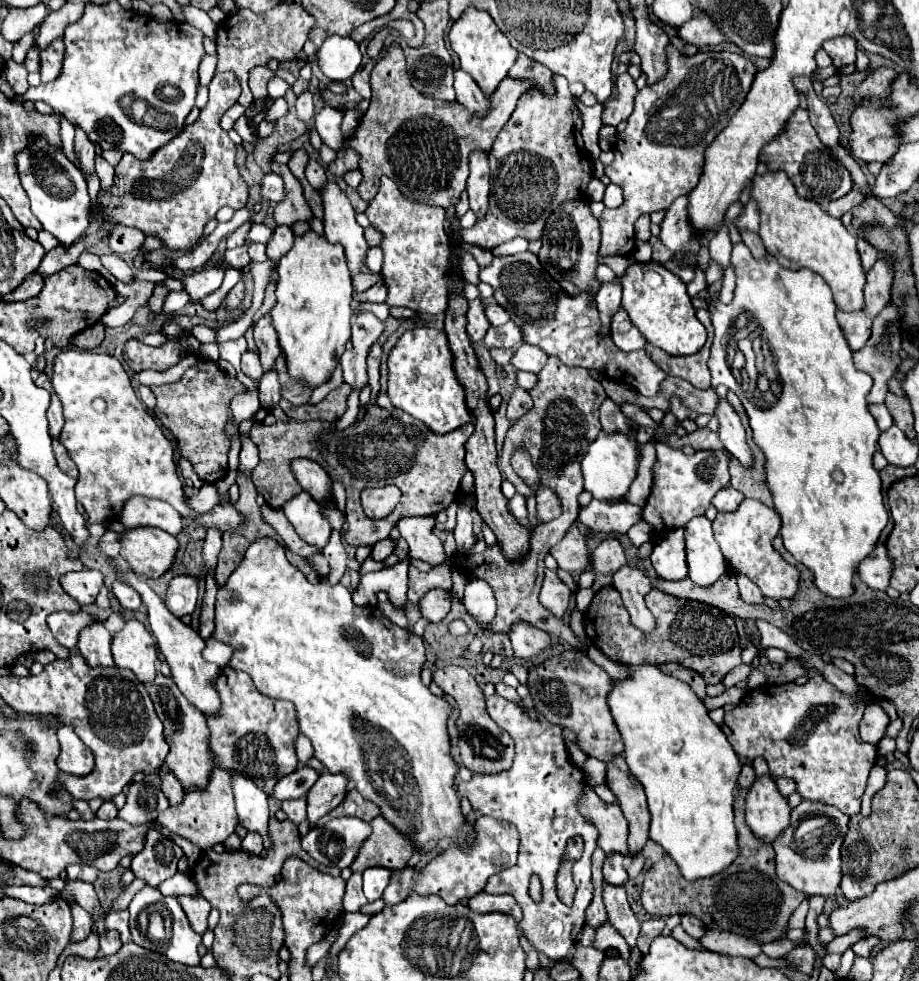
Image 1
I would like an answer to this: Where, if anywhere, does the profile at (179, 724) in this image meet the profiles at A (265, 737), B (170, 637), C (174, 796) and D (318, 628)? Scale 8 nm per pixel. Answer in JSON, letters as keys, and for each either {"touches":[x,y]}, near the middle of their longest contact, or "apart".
{"A":{"touches":[207,741]},"B":{"touches":[186,696]},"C":{"touches":[174,774]},"D":"apart"}

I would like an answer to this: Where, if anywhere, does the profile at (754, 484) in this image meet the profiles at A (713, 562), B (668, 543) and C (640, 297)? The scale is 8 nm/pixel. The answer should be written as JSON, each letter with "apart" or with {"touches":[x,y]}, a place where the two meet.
{"A":"apart","B":"apart","C":"apart"}

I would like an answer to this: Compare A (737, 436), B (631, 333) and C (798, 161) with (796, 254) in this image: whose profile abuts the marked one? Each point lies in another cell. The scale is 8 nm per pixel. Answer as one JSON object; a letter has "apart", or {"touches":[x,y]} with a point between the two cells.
{"A":"apart","B":"apart","C":{"touches":[795,187]}}

